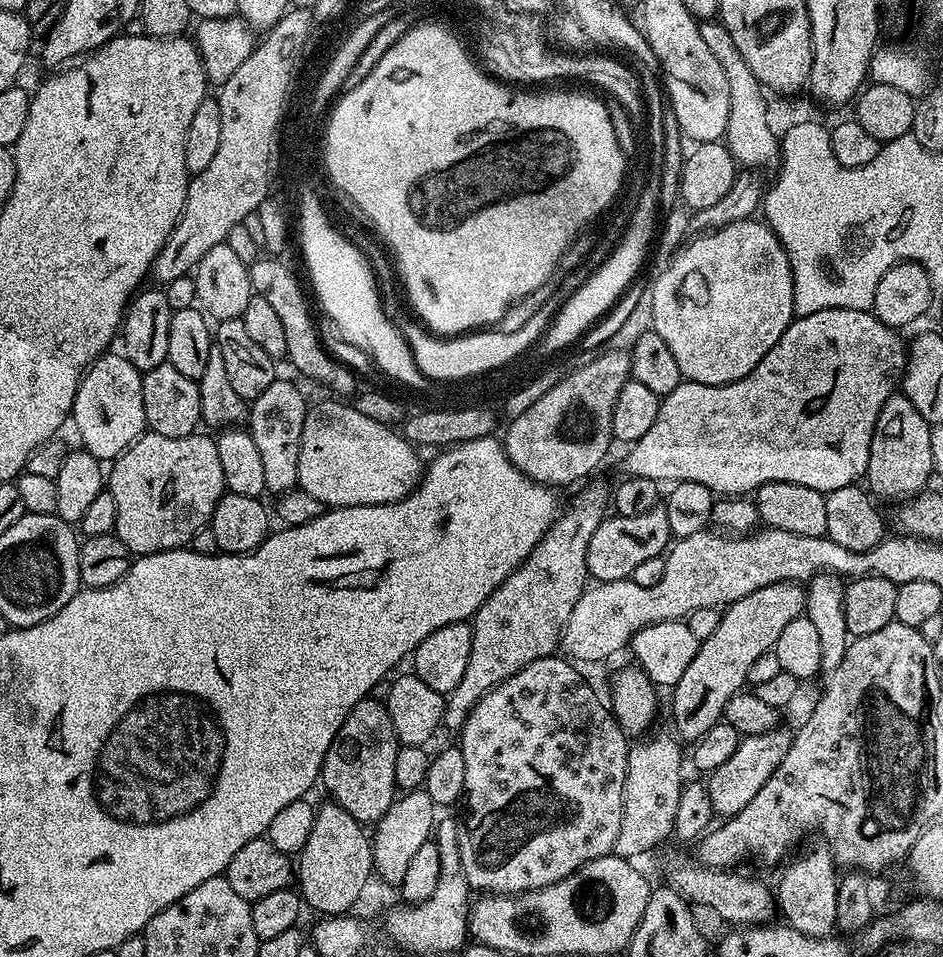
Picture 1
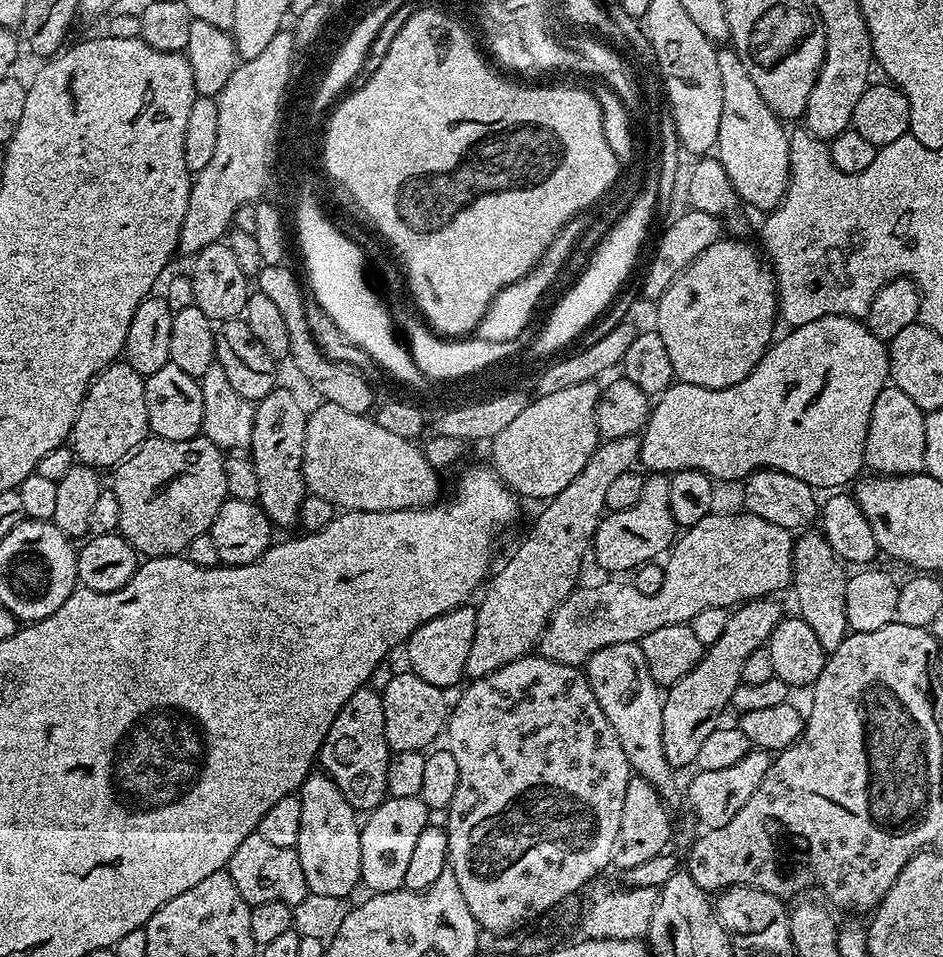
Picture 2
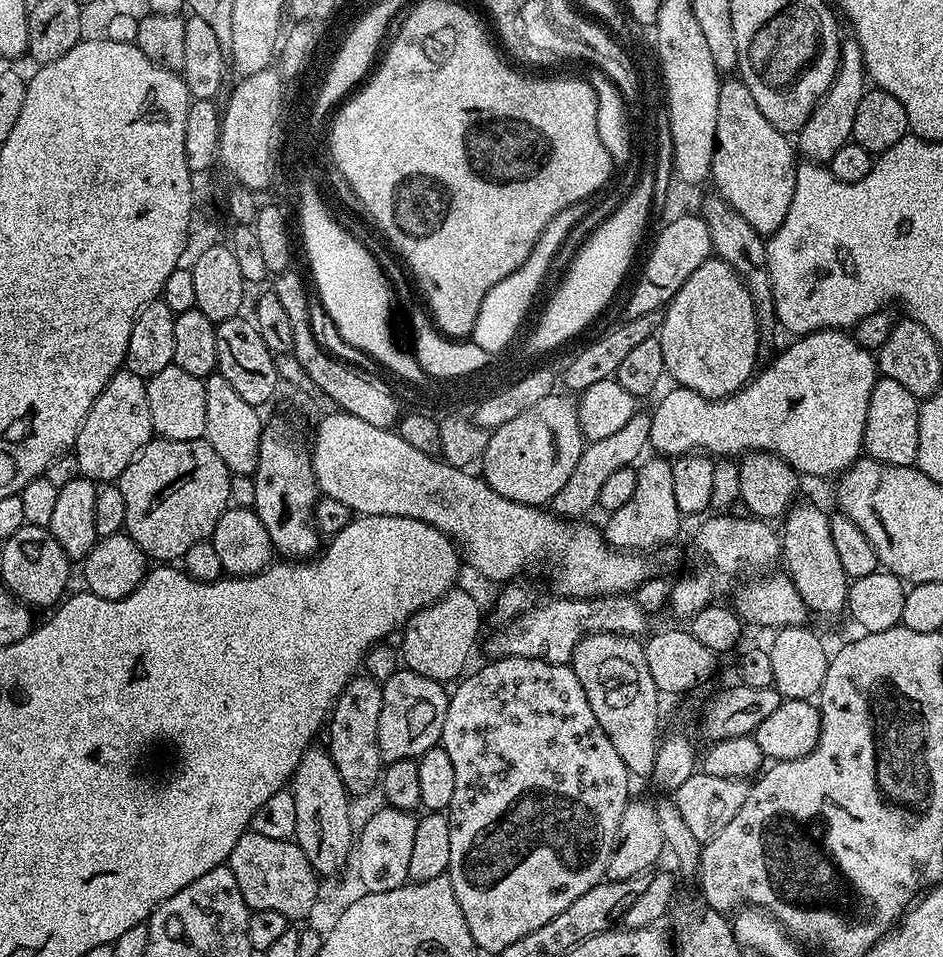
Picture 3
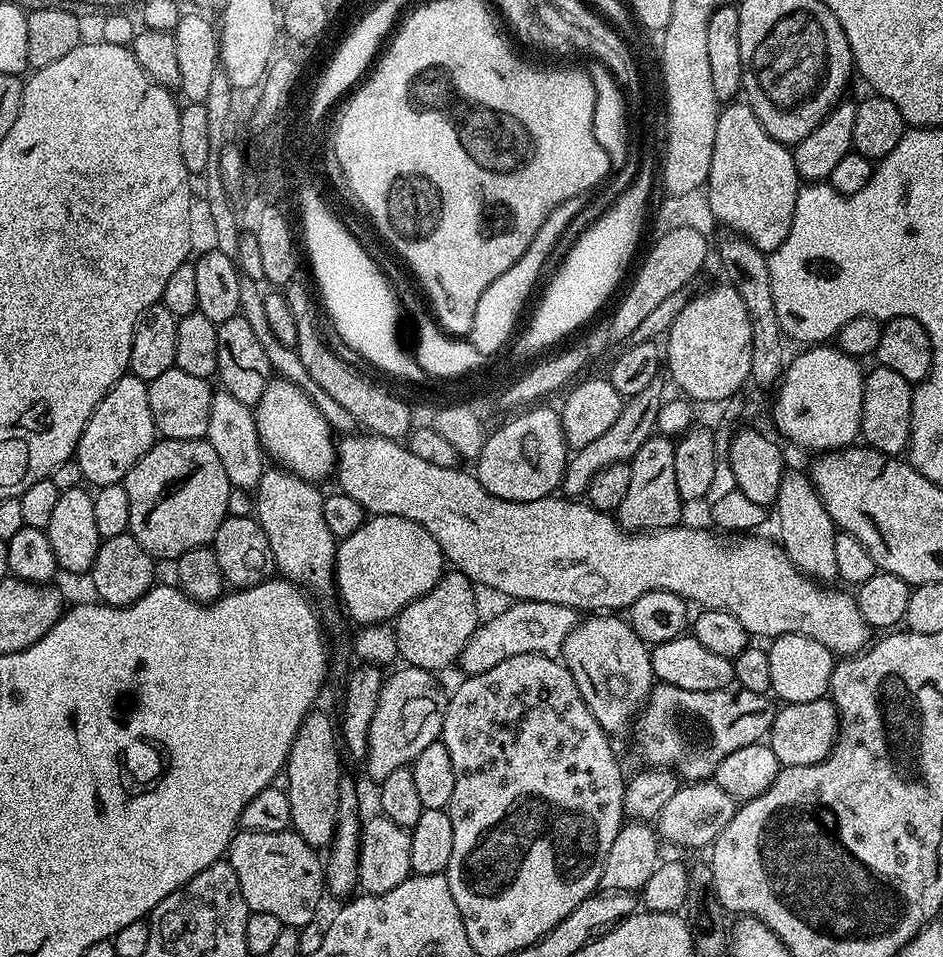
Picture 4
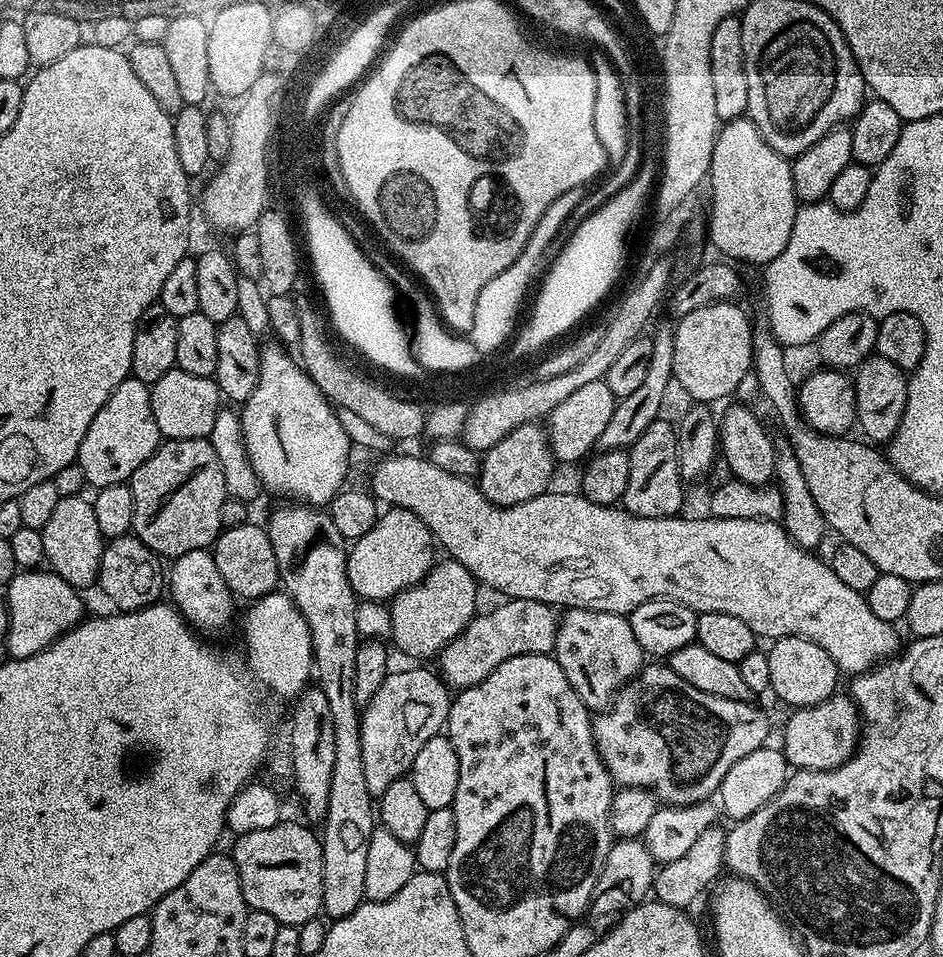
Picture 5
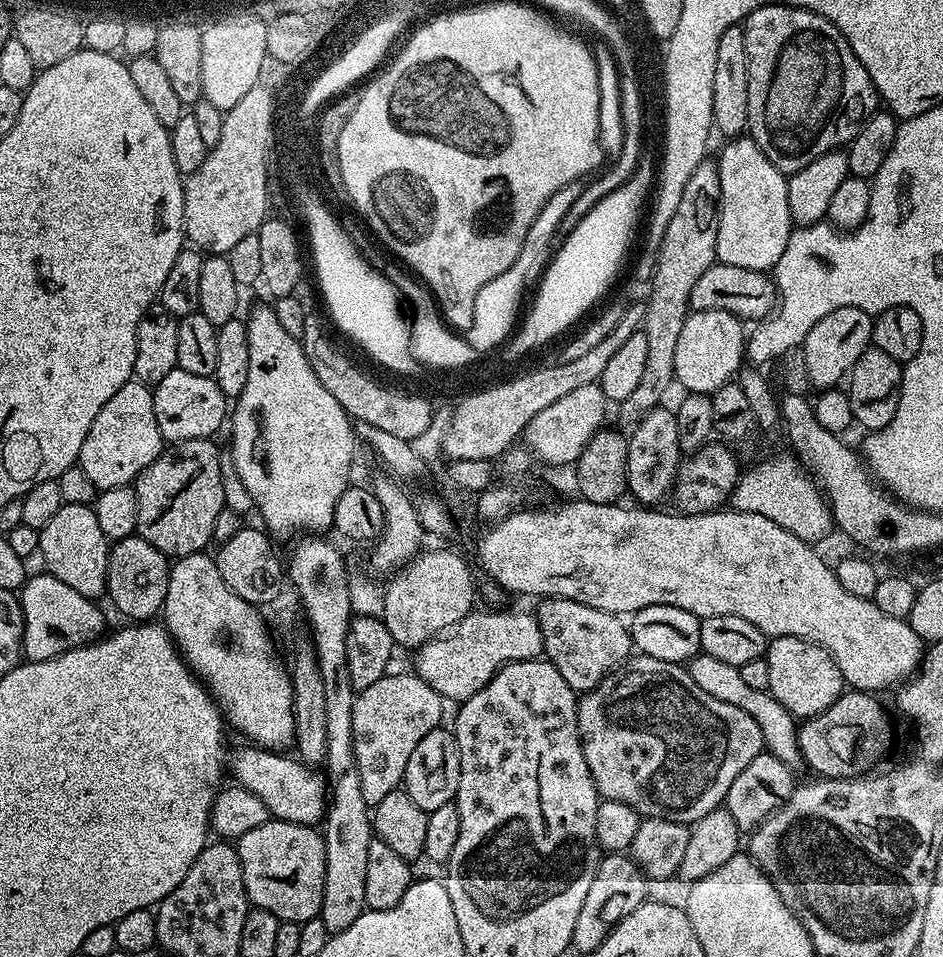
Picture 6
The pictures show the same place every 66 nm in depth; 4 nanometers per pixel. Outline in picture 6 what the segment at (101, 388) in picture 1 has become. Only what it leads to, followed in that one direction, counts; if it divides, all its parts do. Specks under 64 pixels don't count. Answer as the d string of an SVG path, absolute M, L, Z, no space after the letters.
M133 378L98 410L98 418L94 418L90 434L86 434L86 442L82 442L78 467L86 470L97 490L131 485L144 473L146 466L160 457L165 447L164 435L158 430L158 418L154 418L152 388Z

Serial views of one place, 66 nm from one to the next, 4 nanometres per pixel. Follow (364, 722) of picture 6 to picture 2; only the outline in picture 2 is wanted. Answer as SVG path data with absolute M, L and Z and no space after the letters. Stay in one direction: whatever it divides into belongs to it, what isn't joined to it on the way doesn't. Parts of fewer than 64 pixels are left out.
M410 670L397 671L382 693L386 718L386 742L392 752L424 750L436 735L443 733L450 715L449 705L444 705L445 693L439 688L422 682Z

